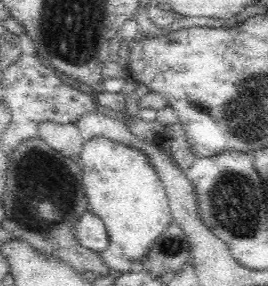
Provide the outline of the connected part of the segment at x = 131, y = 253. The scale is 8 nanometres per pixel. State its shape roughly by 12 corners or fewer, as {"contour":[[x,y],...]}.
{"contour":[[99,136],[78,161],[109,245],[143,262],[173,219],[149,159]]}

